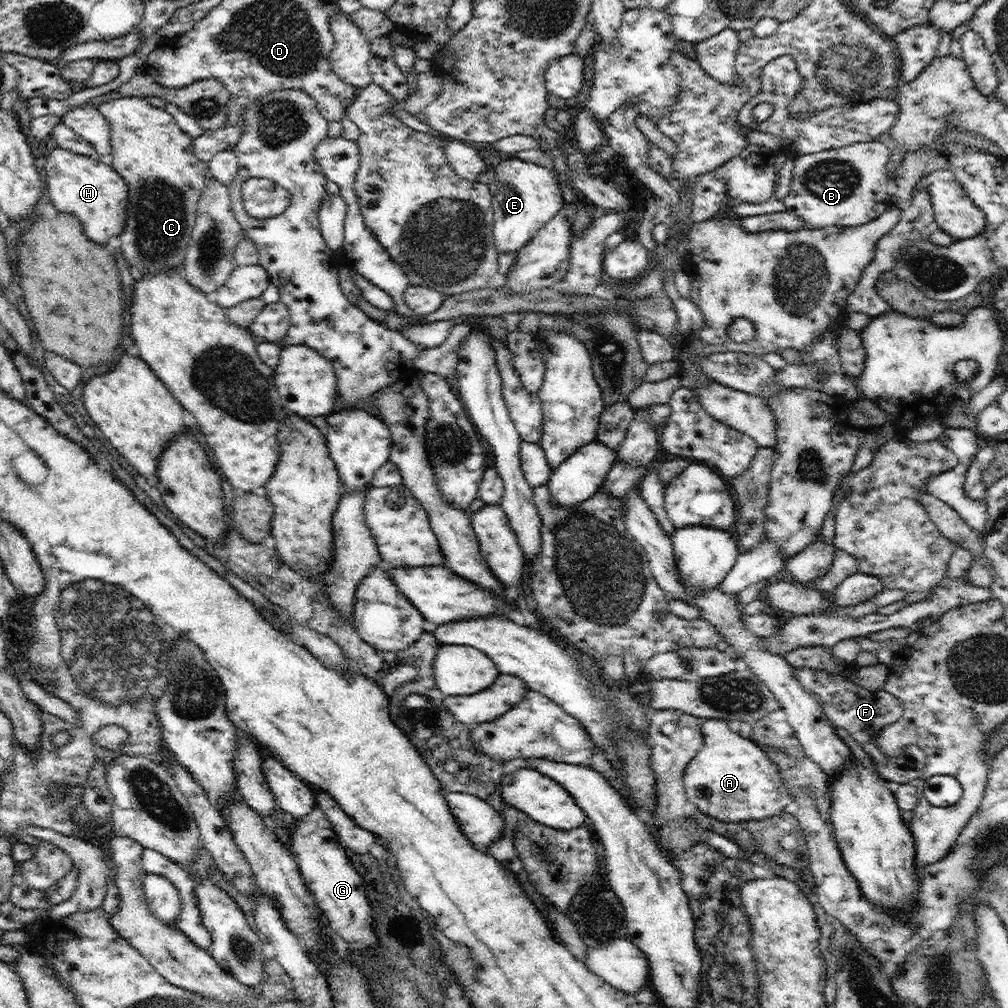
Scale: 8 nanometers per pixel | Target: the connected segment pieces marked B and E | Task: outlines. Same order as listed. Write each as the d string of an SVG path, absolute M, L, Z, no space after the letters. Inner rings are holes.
M876 140L794 157L791 159L793 170L790 192L783 200L786 210L800 215L804 227L811 229L834 225L860 226L874 220L892 206L889 198L896 190L896 183L886 170L890 154L888 147Z
M515 156L492 167L493 236L498 254L518 252L565 205L556 172Z

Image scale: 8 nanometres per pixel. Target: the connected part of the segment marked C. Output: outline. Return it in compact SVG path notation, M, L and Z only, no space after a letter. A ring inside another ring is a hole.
M142 97L120 98L98 104L98 110L110 123L112 167L128 185L128 226L122 232L122 252L130 268L136 268L134 280L146 274L160 274L170 270L182 270L184 256L195 227L198 200L206 188L208 164L192 151L193 138L188 136L166 110L152 106Z

